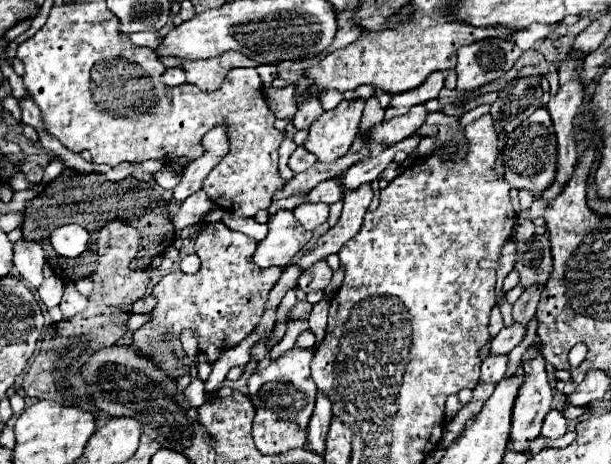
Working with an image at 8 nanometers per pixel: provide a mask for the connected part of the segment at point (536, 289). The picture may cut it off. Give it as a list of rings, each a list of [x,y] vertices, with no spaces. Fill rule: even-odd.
[[[533,284],[531,288],[527,288],[523,292],[523,296],[513,304],[513,320],[517,324],[523,324],[527,328],[527,324],[533,320],[535,312],[537,312],[537,304],[539,304],[539,296],[541,296],[543,284]]]

